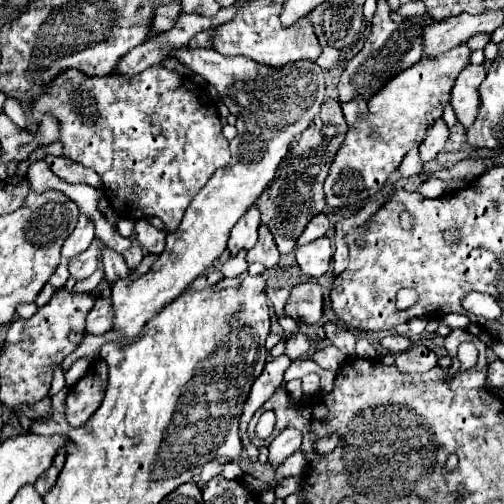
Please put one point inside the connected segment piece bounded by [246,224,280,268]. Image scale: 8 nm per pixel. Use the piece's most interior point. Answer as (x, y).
(265, 252)

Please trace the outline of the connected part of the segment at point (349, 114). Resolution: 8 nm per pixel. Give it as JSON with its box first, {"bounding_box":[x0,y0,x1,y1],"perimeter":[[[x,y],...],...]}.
{"bounding_box":[340,98,364,126],"perimeter":[[[354,98],[352,102],[344,102],[344,104],[340,104],[340,106],[342,106],[342,112],[344,112],[344,118],[346,118],[348,126],[352,126],[352,124],[360,118],[360,112],[362,112],[362,106],[364,106],[364,100]]]}

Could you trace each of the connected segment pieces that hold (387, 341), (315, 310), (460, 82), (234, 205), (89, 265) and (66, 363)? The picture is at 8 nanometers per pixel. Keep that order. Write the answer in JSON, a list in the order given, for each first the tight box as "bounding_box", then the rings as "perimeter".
[{"bounding_box":[380,334,412,354],"perimeter":[[[400,334],[386,336],[386,338],[382,338],[382,340],[380,340],[380,344],[382,344],[382,346],[384,346],[388,352],[392,352],[392,354],[404,352],[404,350],[408,350],[408,348],[412,346],[410,338],[408,338],[408,336],[400,336]]]},{"bounding_box":[288,284,322,324],"perimeter":[[[298,284],[288,296],[288,316],[294,320],[304,320],[306,324],[316,324],[322,318],[322,288],[318,284]]]},{"bounding_box":[450,64,484,130],"perimeter":[[[470,64],[456,78],[456,84],[450,94],[450,102],[454,106],[456,118],[466,130],[468,126],[472,126],[472,120],[476,120],[476,110],[480,108],[478,88],[482,80],[484,80],[484,66]]]},{"bounding_box":[112,46,326,342],"perimeter":[[[190,46],[172,48],[170,54],[216,88],[224,104],[230,108],[230,114],[236,116],[238,136],[230,142],[232,162],[218,170],[196,194],[178,230],[166,236],[166,250],[154,262],[152,270],[134,282],[114,282],[112,302],[116,314],[114,330],[120,332],[118,342],[138,336],[152,316],[176,300],[190,286],[190,282],[202,276],[206,268],[226,250],[232,226],[250,210],[266,184],[274,178],[274,168],[278,168],[286,156],[290,142],[302,134],[318,114],[326,90],[326,70],[322,70],[316,62],[296,62],[282,68],[268,68],[244,56],[228,58],[212,48],[192,50]]]},{"bounding_box":[68,240,100,280],"perimeter":[[[94,240],[92,246],[86,252],[82,252],[76,258],[70,260],[70,266],[68,266],[70,276],[74,280],[88,278],[96,270],[96,266],[98,266],[98,256],[100,256],[100,244],[98,244],[98,240]]]},{"bounding_box":[62,330,118,372],"perimeter":[[[113,330],[103,335],[86,333],[78,348],[64,358],[62,362],[62,372],[68,372],[68,368],[80,358],[91,358],[98,355],[104,344],[117,340],[118,336],[118,332]]]}]

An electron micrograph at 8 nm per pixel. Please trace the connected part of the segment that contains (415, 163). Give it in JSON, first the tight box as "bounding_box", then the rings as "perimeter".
{"bounding_box":[398,148,422,177],"perimeter":[[[413,148],[409,154],[404,157],[403,162],[401,162],[398,168],[402,177],[419,175],[422,171],[422,162],[420,161],[418,149]]]}

